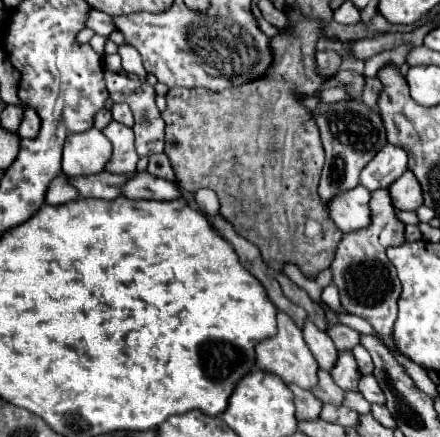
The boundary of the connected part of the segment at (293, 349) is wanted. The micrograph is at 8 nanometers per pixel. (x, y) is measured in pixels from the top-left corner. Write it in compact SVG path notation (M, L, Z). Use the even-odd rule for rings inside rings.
M278 312L278 334L256 346L256 366L268 374L276 374L286 384L296 384L304 390L314 390L318 386L318 362L312 358L302 338L302 330L282 312Z

